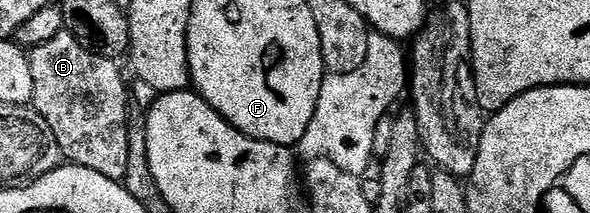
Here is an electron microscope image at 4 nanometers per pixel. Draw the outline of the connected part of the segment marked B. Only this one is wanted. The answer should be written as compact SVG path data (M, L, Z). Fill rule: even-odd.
M63 32L41 46L30 50L32 71L34 72L34 106L42 117L54 128L58 144L64 149L67 161L77 166L85 166L102 172L107 178L123 180L130 156L130 86L124 83L124 74L115 57L99 53L89 48L75 33Z

